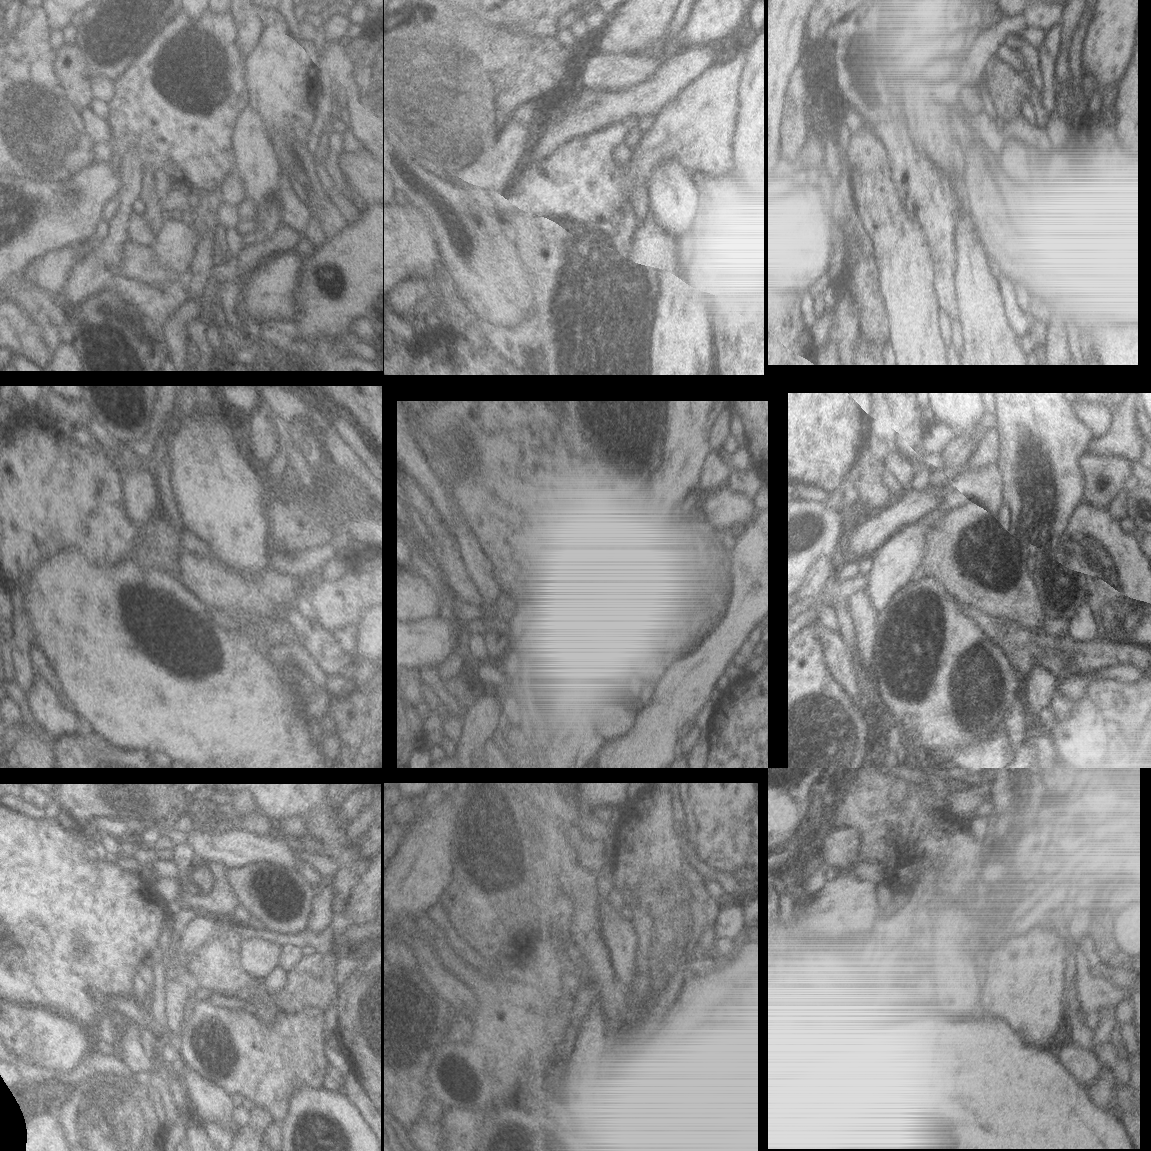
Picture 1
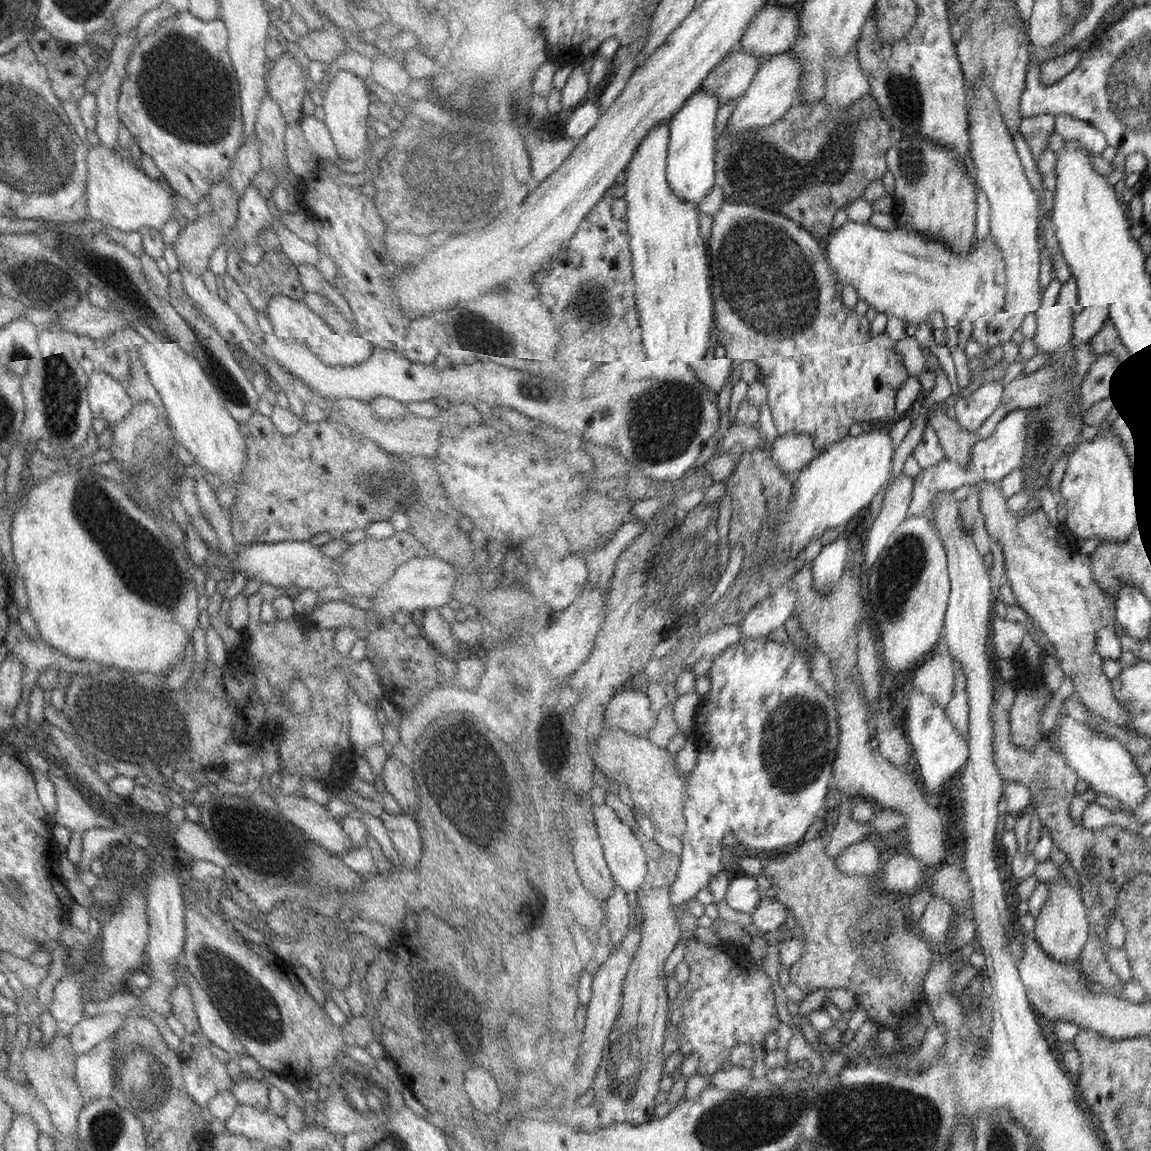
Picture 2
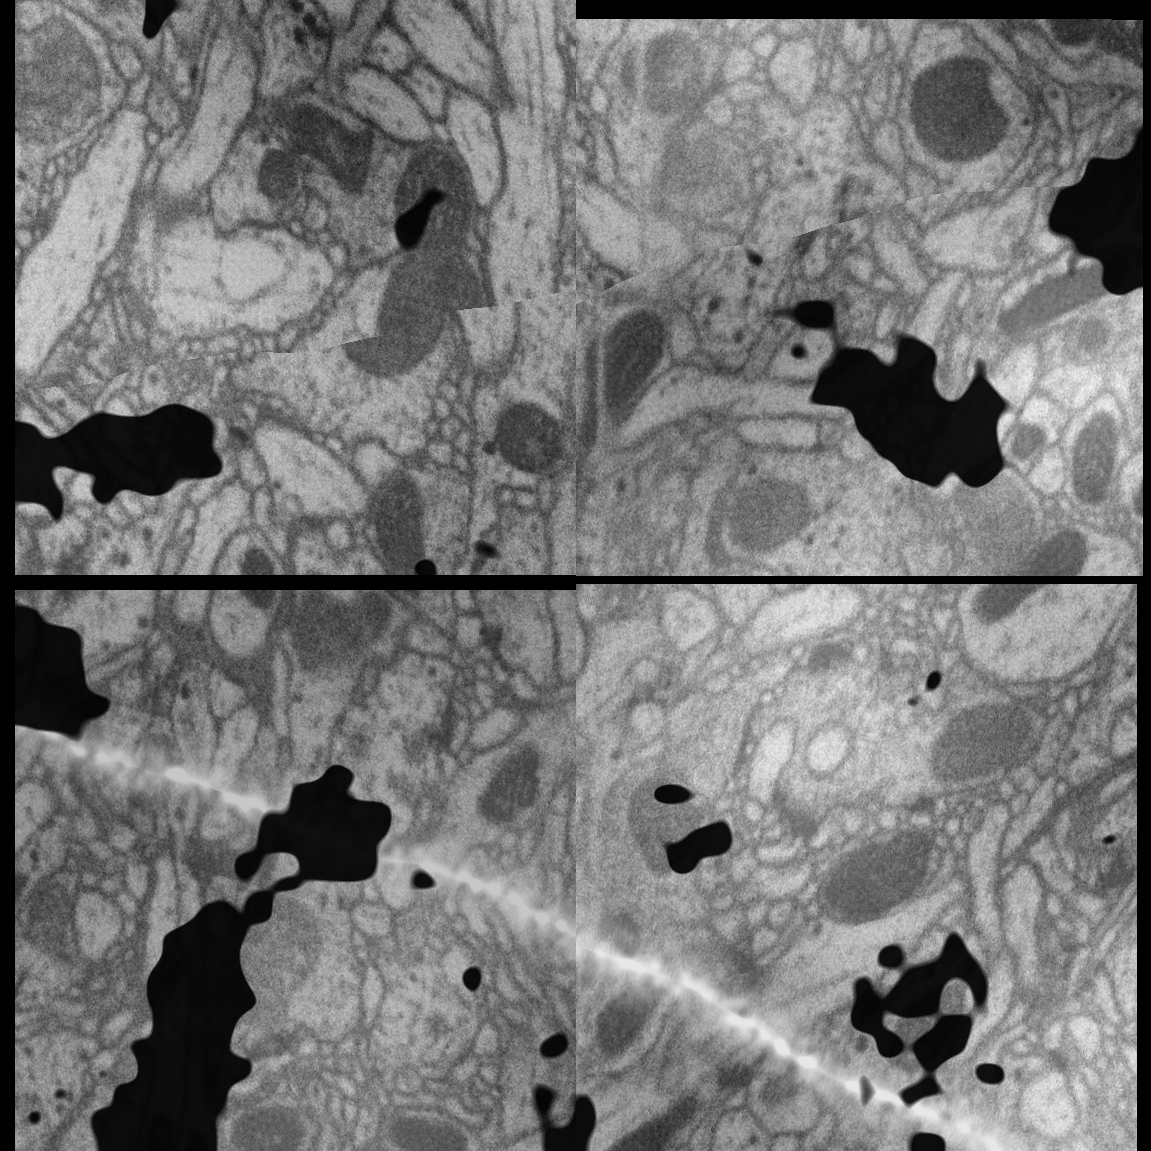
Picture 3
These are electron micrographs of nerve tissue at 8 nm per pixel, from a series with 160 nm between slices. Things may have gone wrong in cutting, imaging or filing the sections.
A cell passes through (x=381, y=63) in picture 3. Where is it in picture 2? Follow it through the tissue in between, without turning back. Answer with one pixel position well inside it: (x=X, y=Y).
(x=772, y=34)

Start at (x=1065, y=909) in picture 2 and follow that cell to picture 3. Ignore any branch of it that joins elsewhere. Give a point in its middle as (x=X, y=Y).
(x=96, y=925)

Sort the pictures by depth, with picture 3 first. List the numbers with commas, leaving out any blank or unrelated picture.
3, 2, 1

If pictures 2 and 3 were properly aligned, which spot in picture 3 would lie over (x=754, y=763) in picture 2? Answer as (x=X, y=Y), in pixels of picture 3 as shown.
(x=398, y=759)

